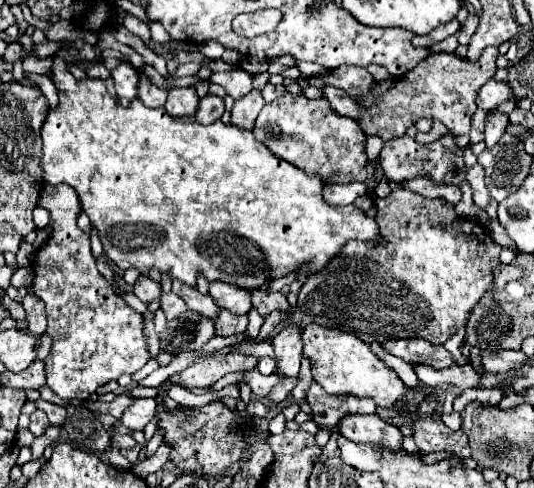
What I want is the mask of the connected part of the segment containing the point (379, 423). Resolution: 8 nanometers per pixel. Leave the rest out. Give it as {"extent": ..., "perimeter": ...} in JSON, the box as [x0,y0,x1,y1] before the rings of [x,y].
{"extent":[340,415,402,451],"perimeter":[[[348,415],[340,423],[340,433],[354,443],[372,443],[374,447],[392,447],[402,451],[402,439],[398,427],[382,421],[378,415]]]}

